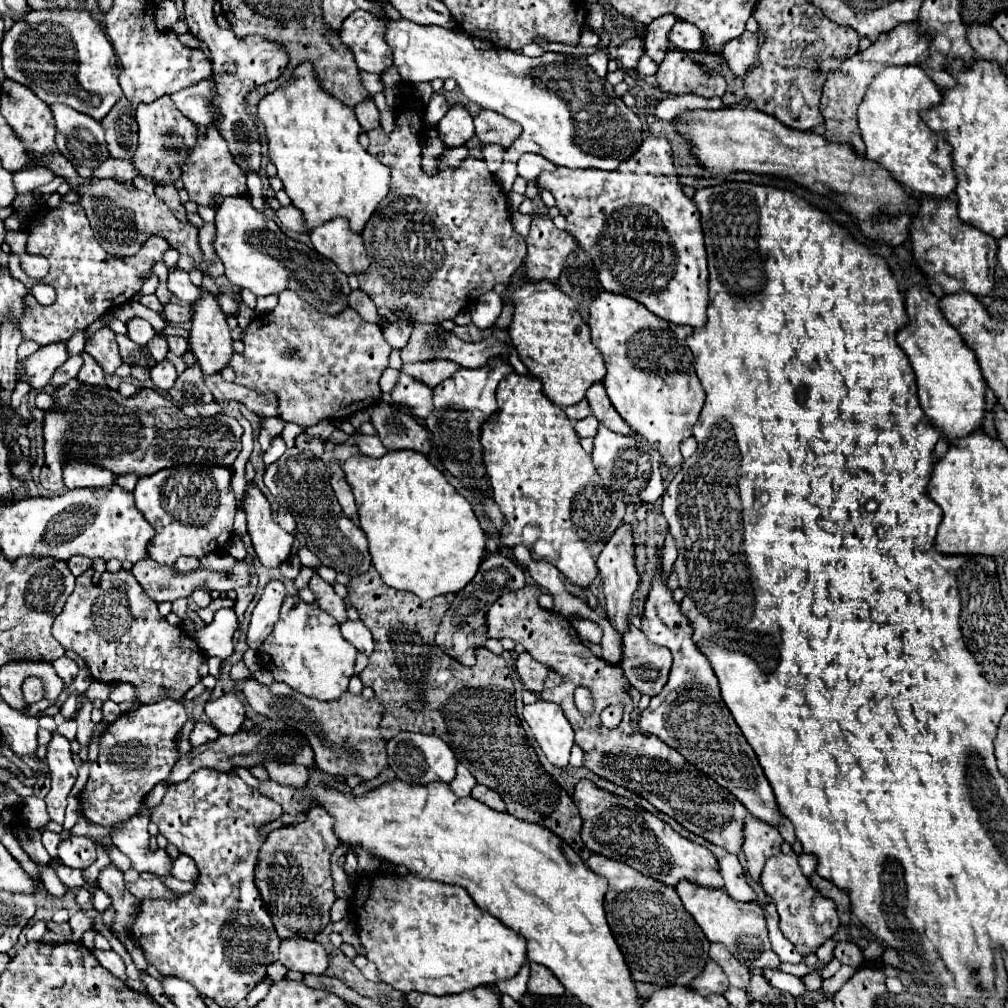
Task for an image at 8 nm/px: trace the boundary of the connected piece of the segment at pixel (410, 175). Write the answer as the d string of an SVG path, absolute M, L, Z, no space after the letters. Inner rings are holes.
M404 93L404 109L400 113L400 117L396 119L396 129L392 133L384 133L380 127L374 129L374 131L368 131L368 139L370 139L370 147L366 149L370 155L374 155L380 163L384 163L386 167L390 167L390 191L386 195L386 199L378 205L378 209L374 211L374 215L370 217L370 221L366 223L366 229L362 231L362 239L364 239L364 247L366 247L366 255L370 259L370 269L358 277L360 281L360 289L376 303L378 307L378 315L388 321L388 323L394 323L394 321L412 321L412 323L424 323L424 321L430 321L430 323L442 323L446 319L454 319L462 309L466 309L468 305L472 305L482 293L494 289L494 285L502 283L502 285L508 285L510 283L510 277L512 273L522 265L524 257L526 257L526 241L524 237L520 237L512 223L510 223L510 213L508 213L508 207L506 207L506 195L504 191L496 185L492 173L488 171L486 163L480 161L480 159L474 159L474 157L468 157L462 161L462 167L460 169L448 169L446 165L442 165L438 161L438 167L440 171L432 177L428 177L422 167L420 167L420 161L422 161L422 145L420 145L420 133L424 129L424 107L418 103L414 103L412 95L410 93Z

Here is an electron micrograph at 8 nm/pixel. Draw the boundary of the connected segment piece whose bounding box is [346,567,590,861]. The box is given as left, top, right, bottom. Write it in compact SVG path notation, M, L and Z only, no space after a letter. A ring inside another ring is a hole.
M370 567L364 575L352 577L346 587L348 587L348 599L354 603L354 607L358 607L360 619L370 629L370 633L374 635L374 641L376 641L374 653L370 655L366 669L360 673L360 679L364 685L370 685L376 693L376 697L386 705L386 713L382 719L382 737L388 741L390 737L396 737L398 729L410 731L410 733L438 735L442 741L446 741L450 745L458 763L466 765L466 769L472 771L472 775L476 777L476 781L480 785L486 785L488 789L496 791L504 799L510 815L550 829L554 835L562 837L562 841L568 843L586 861L590 857L590 851L580 841L580 813L578 813L574 801L570 799L570 795L566 793L566 789L560 787L546 773L546 769L538 761L536 751L528 743L526 731L520 725L520 719L516 715L514 685L512 685L512 677L506 667L506 661L488 649L478 649L476 665L464 667L458 661L454 661L452 657L448 657L446 653L442 653L442 649L438 649L438 645L434 645L434 633L440 625L442 615L450 607L450 603L446 601L444 595L422 601L420 597L414 597L412 593L394 591L378 577L378 571L374 567ZM404 697L406 699L422 697L426 701L424 711L412 713L412 711L404 709Z

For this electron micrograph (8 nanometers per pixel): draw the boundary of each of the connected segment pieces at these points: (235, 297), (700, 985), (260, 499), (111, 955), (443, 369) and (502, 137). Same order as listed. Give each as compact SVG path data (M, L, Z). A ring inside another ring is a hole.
M228 291L228 293L220 293L220 295L218 295L218 307L220 307L220 311L222 311L226 317L238 315L240 303L242 303L240 291Z
M708 961L706 969L688 985L692 991L700 993L700 995L712 995L712 993L724 993L728 987L728 977L726 973L720 969L718 963Z
M256 485L248 487L244 513L248 517L248 535L258 561L264 567L280 567L292 555L294 535L286 533L274 521L270 503Z
M94 949L92 951L94 955L96 955L96 959L100 961L100 965L102 967L106 967L112 975L116 975L118 979L122 979L122 981L126 981L126 965L124 965L124 961L122 961L122 957L116 953L116 951L100 951L100 949Z
M434 359L434 361L426 361L426 363L412 363L412 365L404 365L404 371L418 379L424 381L430 387L440 385L442 381L446 381L448 377L452 377L458 371L458 363L448 361L448 359Z
M480 109L478 117L474 119L474 125L476 125L476 137L482 143L498 143L502 147L510 147L522 133L520 125L504 119L502 115L490 109L488 111Z

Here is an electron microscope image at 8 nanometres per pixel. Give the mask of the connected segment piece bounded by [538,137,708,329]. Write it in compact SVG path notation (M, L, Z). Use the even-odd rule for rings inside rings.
M648 137L630 161L612 173L590 169L556 167L554 173L542 173L538 189L554 195L556 207L566 217L566 233L570 233L586 253L590 253L602 287L610 293L620 293L636 299L648 311L674 325L690 325L700 329L706 325L708 307L708 267L704 235L698 207L684 195L678 177L674 175L670 143L666 139Z

